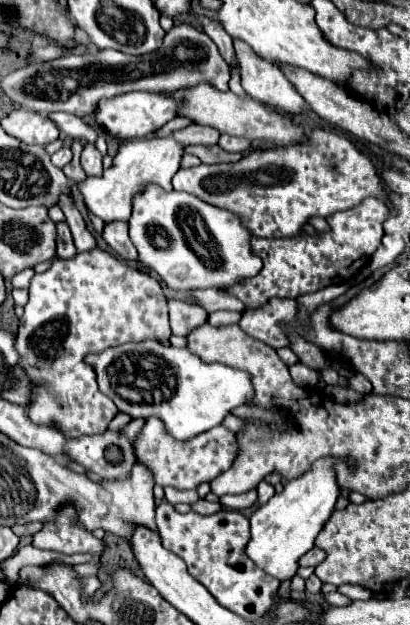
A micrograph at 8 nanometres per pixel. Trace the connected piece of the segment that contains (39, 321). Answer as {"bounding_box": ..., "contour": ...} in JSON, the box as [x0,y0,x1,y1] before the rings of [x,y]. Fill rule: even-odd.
{"bounding_box":[17,247,169,437],"contour":[[[95,247],[85,253],[77,253],[75,259],[53,259],[51,267],[35,275],[29,285],[29,303],[25,305],[25,313],[19,323],[17,335],[17,351],[21,355],[21,365],[29,373],[33,381],[41,385],[31,409],[29,417],[37,425],[57,423],[61,433],[67,437],[93,435],[89,431],[107,429],[109,421],[117,415],[117,407],[109,397],[105,397],[95,381],[95,371],[83,361],[89,353],[101,353],[109,347],[117,347],[129,341],[169,341],[169,315],[167,315],[167,299],[157,279],[149,273],[131,269],[129,265],[115,259],[111,253]]]}

